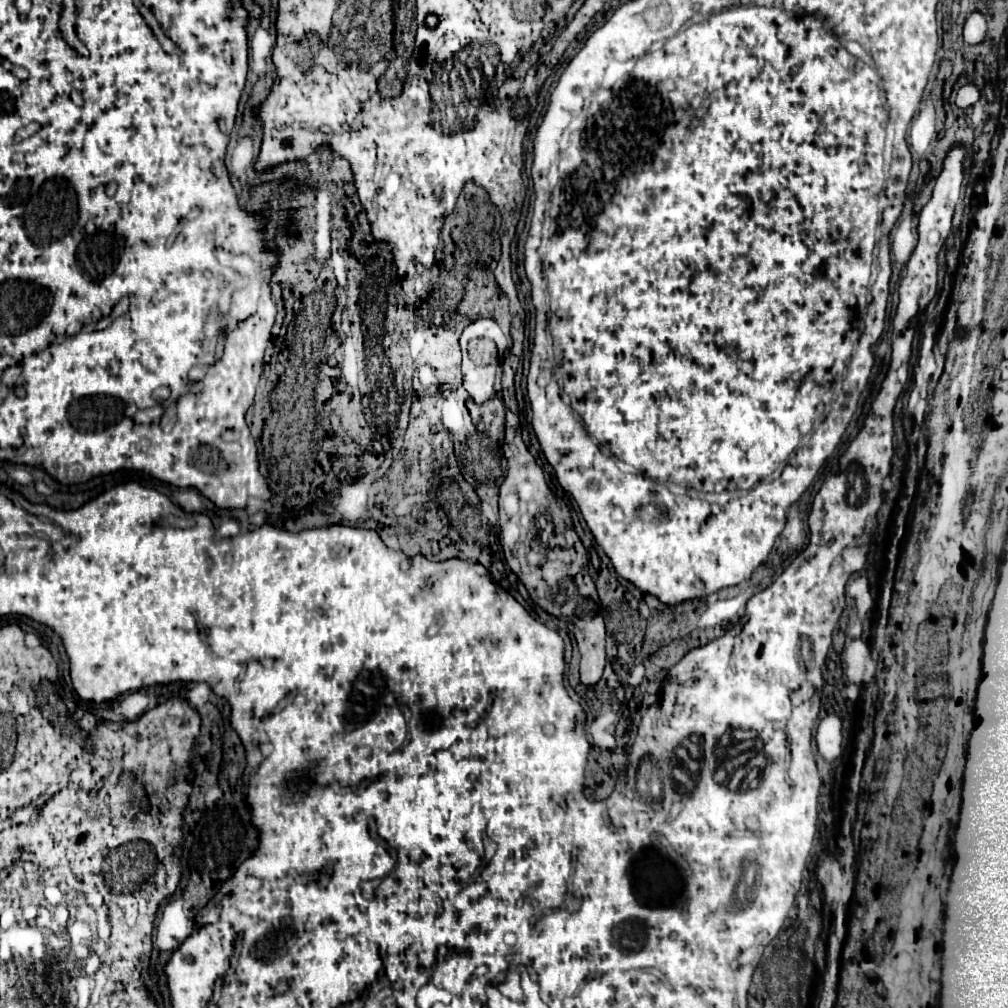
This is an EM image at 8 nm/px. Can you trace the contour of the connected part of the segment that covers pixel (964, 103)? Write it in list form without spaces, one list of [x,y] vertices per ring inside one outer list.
[[[966,83],[966,85],[960,87],[960,91],[958,91],[958,95],[956,95],[956,105],[958,105],[960,109],[968,109],[968,107],[972,107],[978,99],[980,99],[978,87],[976,87],[974,83]]]

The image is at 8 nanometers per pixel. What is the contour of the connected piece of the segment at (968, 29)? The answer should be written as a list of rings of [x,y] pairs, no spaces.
[[[972,13],[964,25],[964,41],[970,45],[982,43],[986,37],[986,19],[980,13]]]

